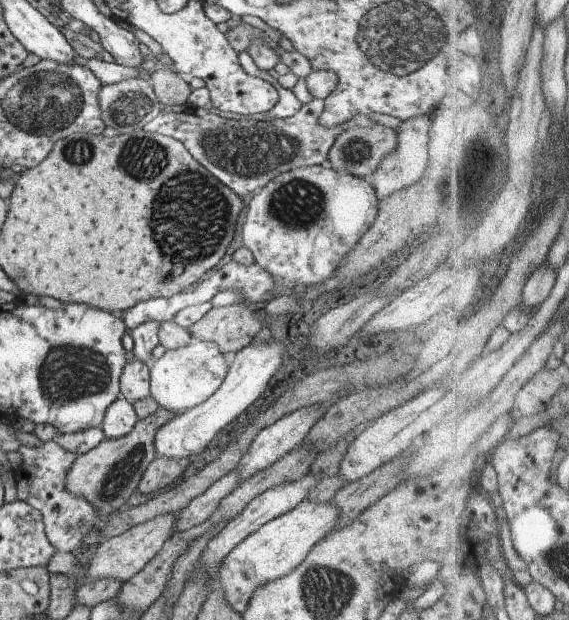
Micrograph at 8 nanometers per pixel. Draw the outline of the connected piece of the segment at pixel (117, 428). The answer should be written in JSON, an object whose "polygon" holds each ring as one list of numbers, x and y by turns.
{"polygon":[[117,398,107,407,100,428,107,439,120,438,127,435,135,427,137,420,134,405,125,398]]}

